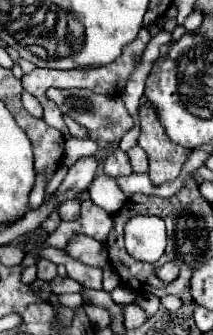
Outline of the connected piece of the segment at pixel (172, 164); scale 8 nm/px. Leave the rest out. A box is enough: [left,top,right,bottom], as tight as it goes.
[138,101,190,185]

